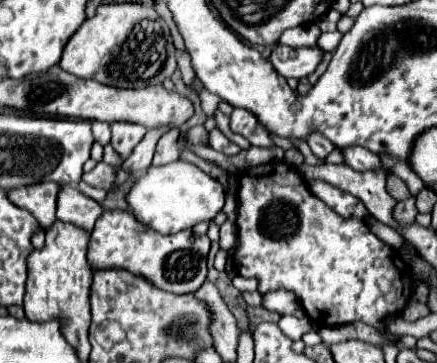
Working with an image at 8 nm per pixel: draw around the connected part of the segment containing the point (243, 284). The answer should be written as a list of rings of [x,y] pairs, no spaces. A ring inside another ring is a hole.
[[[236,274],[236,276],[232,278],[232,284],[234,284],[240,292],[254,292],[254,290],[256,290],[254,280],[252,280],[252,278],[244,278],[244,276],[240,276],[240,274]]]

